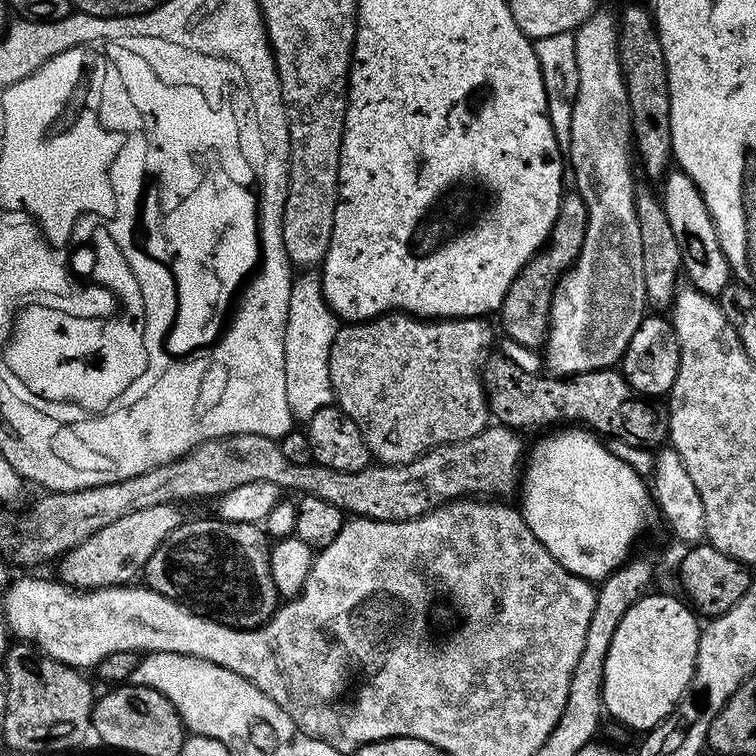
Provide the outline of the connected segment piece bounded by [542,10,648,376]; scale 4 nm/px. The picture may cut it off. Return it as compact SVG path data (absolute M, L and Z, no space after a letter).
M596 10L575 29L574 54L577 58L578 90L573 98L573 118L570 121L570 146L566 153L570 161L570 176L576 179L575 191L586 202L588 225L582 250L575 264L560 277L552 295L548 315L548 339L542 348L542 360L554 376L573 376L599 368L611 368L624 359L624 351L634 338L634 330L646 315L646 281L642 274L642 233L638 230L636 186L632 180L634 141L632 115L626 94L626 82L618 54L620 29L615 15Z

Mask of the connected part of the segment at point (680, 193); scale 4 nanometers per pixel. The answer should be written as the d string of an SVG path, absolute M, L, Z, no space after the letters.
M672 170L662 181L662 199L666 210L666 219L674 230L674 238L678 238L678 246L682 254L683 273L691 287L697 288L702 294L718 298L722 290L733 279L732 267L728 265L726 254L720 245L718 230L714 226L714 218L694 182L686 173Z

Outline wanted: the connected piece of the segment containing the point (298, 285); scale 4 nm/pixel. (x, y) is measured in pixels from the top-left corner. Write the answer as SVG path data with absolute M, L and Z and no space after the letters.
M312 270L301 271L292 281L288 325L284 335L286 398L297 421L308 421L318 414L318 410L333 403L328 359L337 331L338 318L328 309L328 303L324 300L319 275Z

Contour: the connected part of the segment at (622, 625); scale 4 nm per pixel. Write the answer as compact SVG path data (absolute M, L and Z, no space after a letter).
M645 594L634 602L622 615L606 654L603 711L639 734L658 727L692 684L702 624L677 596Z

